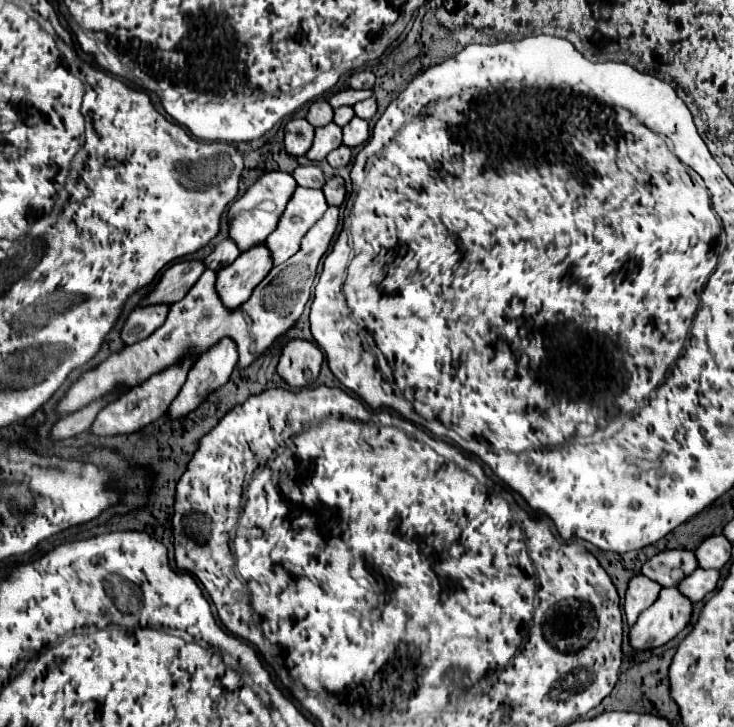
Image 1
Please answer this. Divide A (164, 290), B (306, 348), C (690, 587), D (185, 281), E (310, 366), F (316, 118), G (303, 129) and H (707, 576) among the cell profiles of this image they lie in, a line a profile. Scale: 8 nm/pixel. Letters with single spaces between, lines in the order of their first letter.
A D
B E
C H
F
G

